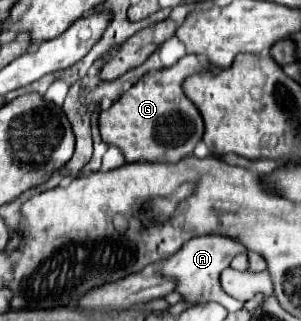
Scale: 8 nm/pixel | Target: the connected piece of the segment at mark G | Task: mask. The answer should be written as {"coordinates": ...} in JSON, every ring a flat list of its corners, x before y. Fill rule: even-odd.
{"coordinates":[[185,55,169,69,159,69,153,75,147,73,137,79,137,85,133,85,129,91,125,91,107,111,99,113,99,133,101,139,107,145,117,145,127,161,149,161,149,163,177,163,183,157,191,155,195,145,203,137,203,119,195,119,195,105,185,97,181,83,185,77,193,73,201,73,211,69,209,63,201,61,197,55]]}

